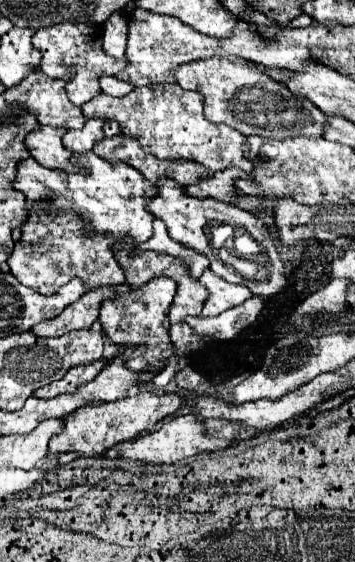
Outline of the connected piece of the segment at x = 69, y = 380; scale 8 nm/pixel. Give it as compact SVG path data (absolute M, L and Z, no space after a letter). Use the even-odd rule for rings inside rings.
M98 360L98 364L90 364L88 368L72 368L70 372L66 372L66 376L54 384L48 384L46 388L40 388L34 396L38 396L40 400L50 400L56 398L60 394L68 394L68 392L76 392L78 386L94 380L100 370L104 368L104 360Z

